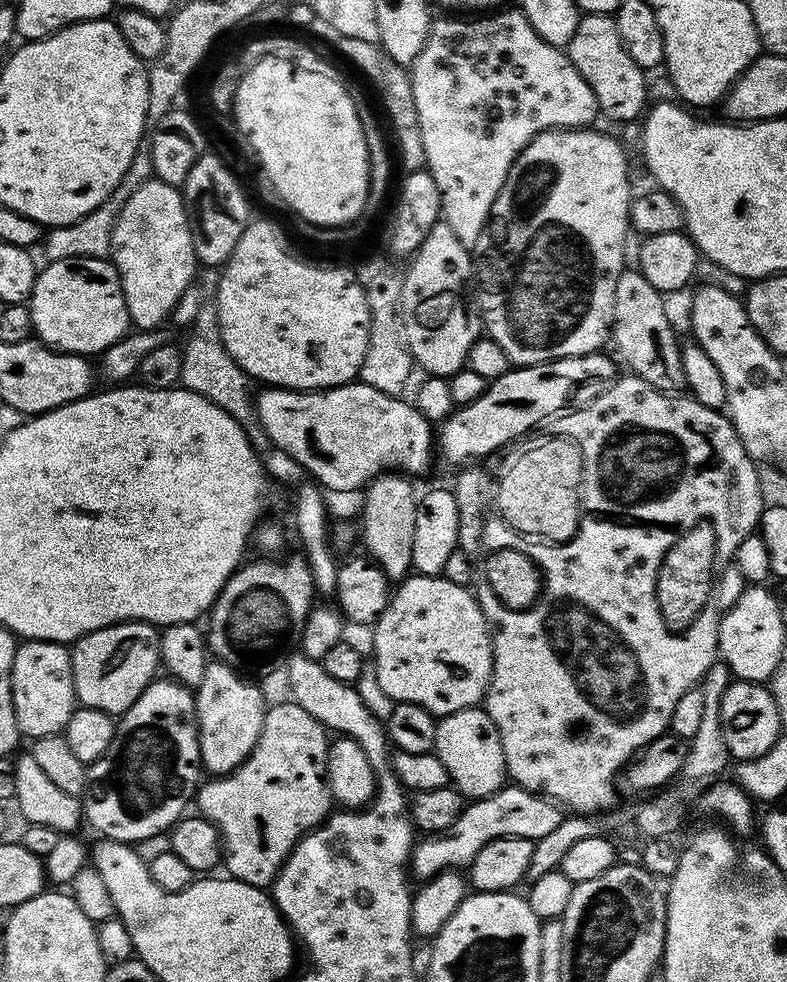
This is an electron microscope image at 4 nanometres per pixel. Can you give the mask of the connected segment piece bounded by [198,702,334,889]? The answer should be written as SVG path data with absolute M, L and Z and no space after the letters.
M287 703L267 709L266 734L252 755L229 775L209 779L198 792L199 811L221 834L227 875L255 888L267 889L275 881L296 841L320 827L334 808L326 775L329 733L302 706Z

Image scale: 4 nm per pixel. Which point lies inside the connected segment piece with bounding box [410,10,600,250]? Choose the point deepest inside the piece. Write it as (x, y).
(484, 88)

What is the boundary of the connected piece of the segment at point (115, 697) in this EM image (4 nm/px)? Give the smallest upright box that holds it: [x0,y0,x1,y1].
[71,622,162,718]

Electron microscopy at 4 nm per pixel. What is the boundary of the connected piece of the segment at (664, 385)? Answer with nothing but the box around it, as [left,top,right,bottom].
[611,270,687,394]

